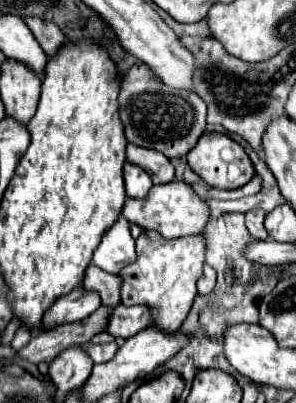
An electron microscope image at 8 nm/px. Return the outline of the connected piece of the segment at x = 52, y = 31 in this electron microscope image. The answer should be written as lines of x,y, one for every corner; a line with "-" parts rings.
26,18
26,24
28,24
34,38
38,40
38,44
42,46
42,50
48,56
56,56
60,46
66,44
66,38
64,38
64,34
60,32
60,28
56,24
44,22
40,18

